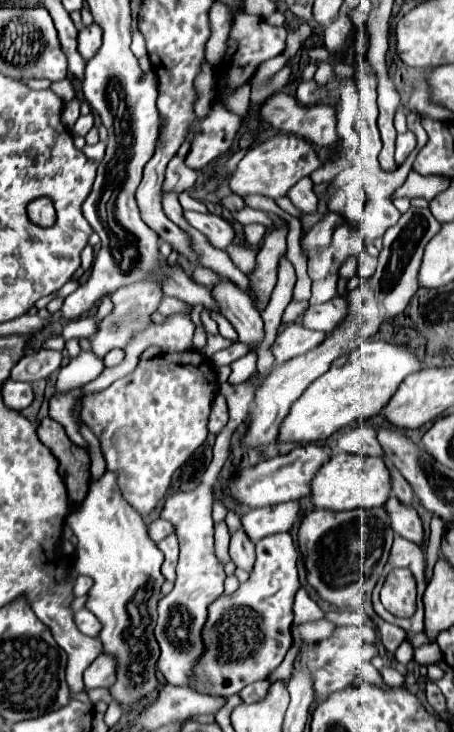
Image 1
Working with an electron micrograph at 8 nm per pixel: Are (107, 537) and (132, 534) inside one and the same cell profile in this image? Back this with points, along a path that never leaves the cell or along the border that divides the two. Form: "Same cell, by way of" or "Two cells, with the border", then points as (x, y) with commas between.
Same cell, by way of (120, 542)

